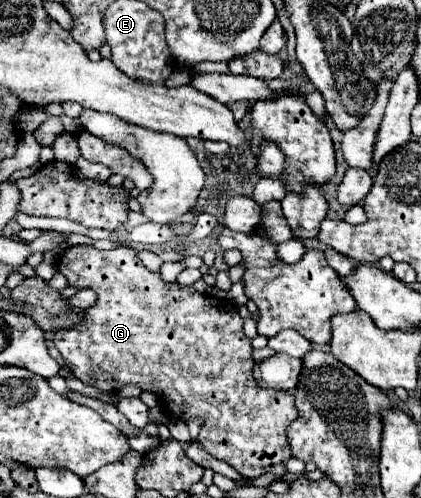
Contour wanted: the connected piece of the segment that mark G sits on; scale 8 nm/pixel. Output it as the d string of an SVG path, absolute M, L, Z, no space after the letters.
M69 246L59 256L57 272L67 278L67 286L91 288L97 292L97 304L85 312L83 320L71 328L59 330L53 338L55 348L61 352L65 366L75 378L101 392L117 392L125 386L153 392L165 402L163 412L185 424L191 418L203 418L199 444L213 458L233 466L243 478L253 480L263 474L283 478L287 474L285 462L293 456L287 440L287 426L297 418L295 396L281 390L263 390L255 384L251 374L255 366L251 358L251 340L243 334L243 320L235 304L199 294L193 286L163 282L159 274L141 266L137 252L129 246L115 250Z

